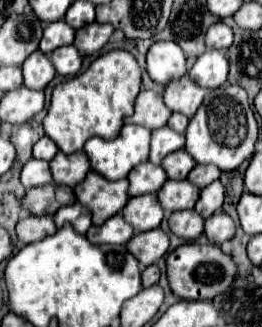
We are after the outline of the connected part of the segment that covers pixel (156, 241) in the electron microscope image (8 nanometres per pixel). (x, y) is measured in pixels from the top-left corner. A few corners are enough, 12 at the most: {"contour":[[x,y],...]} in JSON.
{"contour":[[163,229],[133,235],[131,253],[143,267],[169,249]]}

